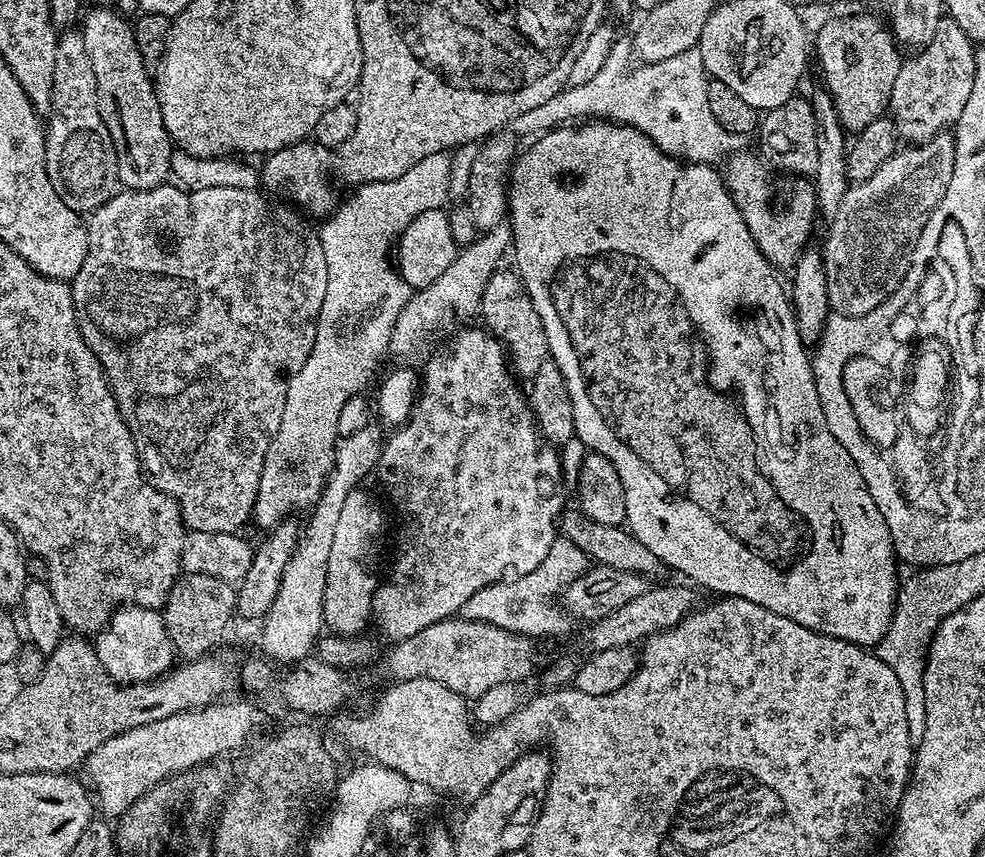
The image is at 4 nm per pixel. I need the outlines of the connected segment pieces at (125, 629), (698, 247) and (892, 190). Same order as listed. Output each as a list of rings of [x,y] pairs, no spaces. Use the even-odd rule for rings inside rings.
[[[129,604],[117,608],[111,621],[94,640],[98,662],[121,684],[147,684],[150,680],[159,680],[168,675],[177,663],[176,647],[170,642],[170,634],[164,625],[163,611],[155,608],[140,608]]]
[[[580,122],[575,126],[557,126],[551,132],[543,133],[539,138],[533,139],[528,149],[517,155],[510,169],[510,191],[508,194],[508,211],[512,226],[511,251],[516,251],[516,264],[514,271],[520,276],[520,281],[526,286],[526,294],[534,302],[534,310],[538,310],[538,318],[542,318],[542,330],[546,330],[546,342],[548,343],[548,355],[562,370],[562,378],[570,390],[570,402],[574,406],[574,426],[576,427],[575,439],[585,444],[585,449],[602,454],[618,470],[618,478],[624,487],[626,498],[626,527],[632,535],[651,550],[660,559],[661,565],[673,568],[684,576],[693,580],[693,585],[701,584],[704,588],[716,592],[720,596],[737,596],[746,598],[750,602],[758,602],[758,606],[766,606],[766,610],[774,610],[774,614],[782,614],[782,618],[790,618],[798,622],[798,626],[806,626],[815,632],[821,632],[834,638],[842,638],[851,644],[857,644],[860,648],[871,649],[880,643],[881,638],[892,621],[892,610],[896,607],[896,593],[898,591],[898,576],[896,580],[896,564],[898,557],[892,550],[890,530],[886,526],[886,518],[878,514],[878,506],[874,506],[874,498],[870,498],[870,490],[866,490],[866,482],[862,482],[862,474],[858,474],[858,466],[854,466],[854,458],[846,454],[842,442],[830,434],[830,426],[826,426],[826,417],[822,415],[822,402],[818,402],[818,386],[814,386],[814,374],[809,349],[802,342],[796,325],[796,314],[792,307],[789,293],[780,285],[780,280],[775,276],[773,265],[758,250],[738,206],[732,195],[728,193],[728,187],[724,184],[723,175],[715,172],[712,164],[690,164],[681,162],[675,156],[668,156],[654,141],[646,138],[637,128],[628,128],[624,124],[615,122]],[[576,175],[577,180],[569,184],[563,184],[559,176]]]
[[[945,130],[919,146],[901,147],[872,177],[848,187],[838,214],[827,225],[828,237],[822,247],[828,306],[833,313],[868,318],[864,316],[896,291],[926,222],[939,209],[946,186],[950,186],[955,165],[956,142],[953,133]]]

